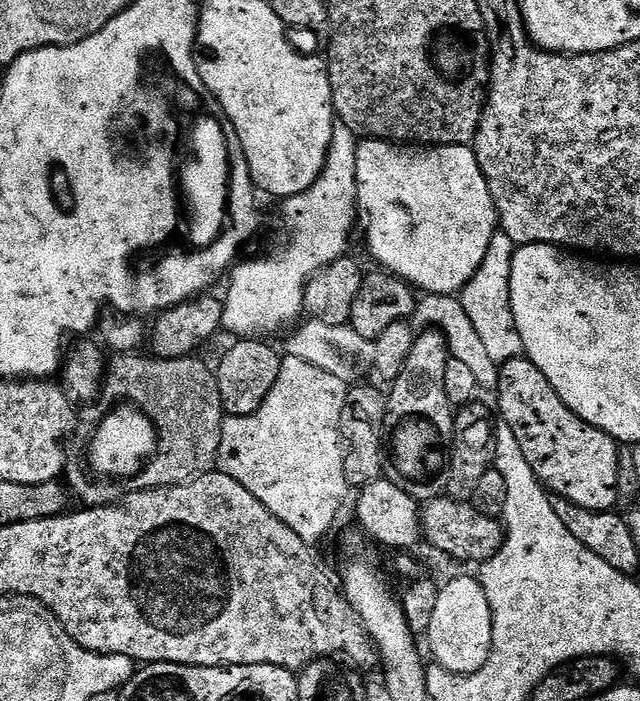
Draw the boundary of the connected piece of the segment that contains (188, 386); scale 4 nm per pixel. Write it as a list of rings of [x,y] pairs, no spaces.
[[[116,354],[107,361],[106,375],[102,385],[103,399],[112,400],[115,396],[125,396],[144,412],[156,428],[156,452],[145,463],[139,473],[130,480],[133,492],[145,492],[151,488],[170,488],[174,484],[187,484],[188,481],[204,476],[217,467],[220,459],[222,426],[225,410],[222,406],[222,394],[218,390],[215,371],[207,368],[195,355],[175,357],[172,360],[157,359],[152,354]]]

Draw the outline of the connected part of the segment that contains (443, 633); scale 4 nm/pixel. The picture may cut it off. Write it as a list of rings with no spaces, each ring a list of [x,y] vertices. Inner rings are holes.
[[[456,576],[439,585],[440,593],[434,602],[434,615],[430,630],[426,633],[431,659],[446,670],[463,676],[474,674],[486,666],[492,649],[492,615],[490,602],[486,602],[486,590],[482,590],[479,579],[472,576]]]

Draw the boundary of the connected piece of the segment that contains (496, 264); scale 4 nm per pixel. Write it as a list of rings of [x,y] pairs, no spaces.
[[[503,230],[497,231],[490,242],[490,250],[486,250],[486,258],[482,258],[482,266],[478,266],[474,278],[470,278],[470,282],[458,296],[471,325],[482,338],[483,349],[490,354],[496,365],[515,360],[524,351],[510,306],[510,266],[517,247]]]

